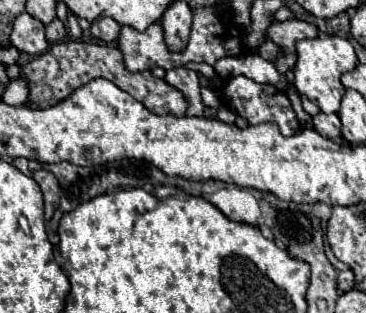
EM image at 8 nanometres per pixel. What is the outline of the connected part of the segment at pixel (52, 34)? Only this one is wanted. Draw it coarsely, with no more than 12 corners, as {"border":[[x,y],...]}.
{"border":[[58,18],[46,26],[50,44],[68,38],[66,26]]}

